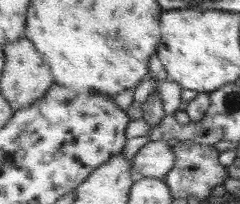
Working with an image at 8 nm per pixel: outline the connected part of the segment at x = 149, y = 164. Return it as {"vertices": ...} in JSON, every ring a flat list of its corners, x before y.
{"vertices":[[150,140,134,156,136,178,159,178,165,180,176,164,174,148,166,141]]}

